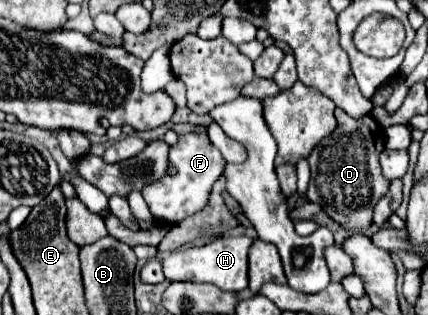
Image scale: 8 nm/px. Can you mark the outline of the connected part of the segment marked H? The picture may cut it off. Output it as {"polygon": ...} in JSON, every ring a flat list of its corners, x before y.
{"polygon":[[217,237,203,247,175,251,163,259,163,273,169,281,213,283,223,291,243,291,247,287,247,251,253,245,251,237]]}

